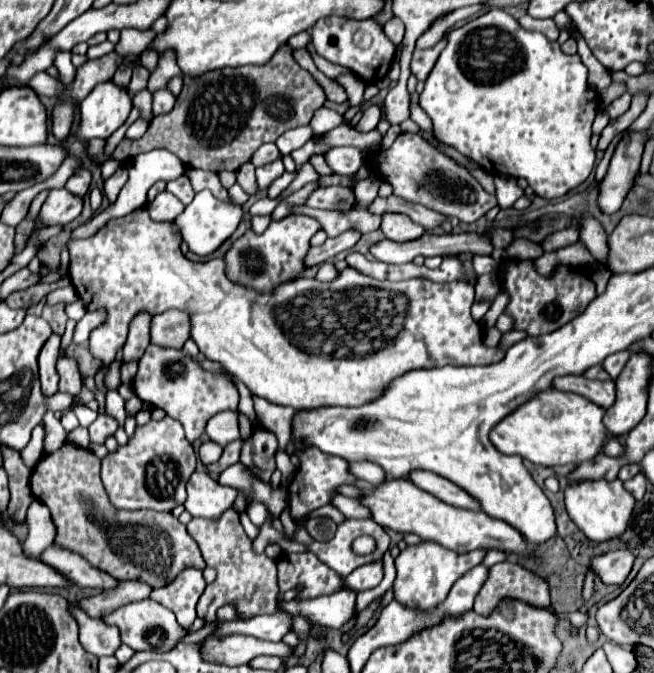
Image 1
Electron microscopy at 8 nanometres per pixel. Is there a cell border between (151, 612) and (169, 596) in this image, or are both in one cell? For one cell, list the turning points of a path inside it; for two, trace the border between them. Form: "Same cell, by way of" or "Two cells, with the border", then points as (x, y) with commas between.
Two cells, with the border (150, 597), (157, 603), (163, 604), (166, 608), (169, 608), (175, 614), (176, 620), (182, 625), (182, 628), (186, 629)

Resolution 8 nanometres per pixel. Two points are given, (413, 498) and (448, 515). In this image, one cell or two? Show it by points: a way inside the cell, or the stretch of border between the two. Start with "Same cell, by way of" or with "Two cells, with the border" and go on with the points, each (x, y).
Same cell, by way of (428, 512)

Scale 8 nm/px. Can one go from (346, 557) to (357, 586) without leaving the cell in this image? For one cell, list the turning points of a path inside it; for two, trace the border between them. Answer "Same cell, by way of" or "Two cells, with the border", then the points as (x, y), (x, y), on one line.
Two cells, with the border (345, 579), (348, 577), (348, 574), (350, 574), (352, 570), (358, 568), (358, 566), (363, 566), (364, 564), (369, 564), (382, 559)

